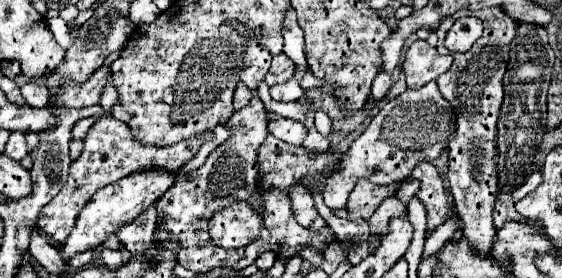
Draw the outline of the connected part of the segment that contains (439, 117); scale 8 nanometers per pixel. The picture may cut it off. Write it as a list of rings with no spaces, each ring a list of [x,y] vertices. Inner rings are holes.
[[[428,82],[420,90],[406,90],[398,98],[390,100],[372,118],[366,132],[354,140],[354,144],[336,164],[336,170],[326,178],[324,184],[326,206],[346,208],[348,194],[352,192],[354,184],[360,178],[368,178],[374,184],[392,184],[396,180],[408,178],[418,160],[428,162],[436,160],[446,150],[446,142],[454,136],[454,130],[456,130],[456,112],[452,112],[452,106],[448,104],[448,100],[442,98],[434,82]]]

